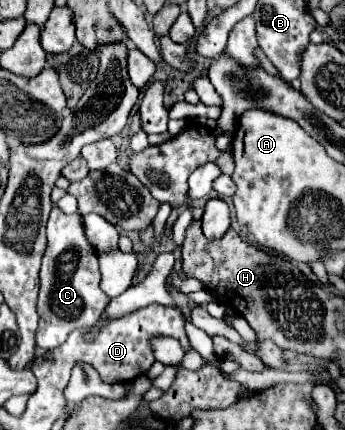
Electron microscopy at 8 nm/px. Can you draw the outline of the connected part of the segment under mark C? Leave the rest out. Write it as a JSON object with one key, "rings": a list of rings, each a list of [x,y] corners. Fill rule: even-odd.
{"rings":[[[54,205],[48,219],[48,247],[40,269],[40,325],[36,331],[36,345],[44,351],[60,347],[74,329],[92,327],[108,301],[110,297],[100,289],[98,253],[86,239],[82,215],[66,215]]]}

